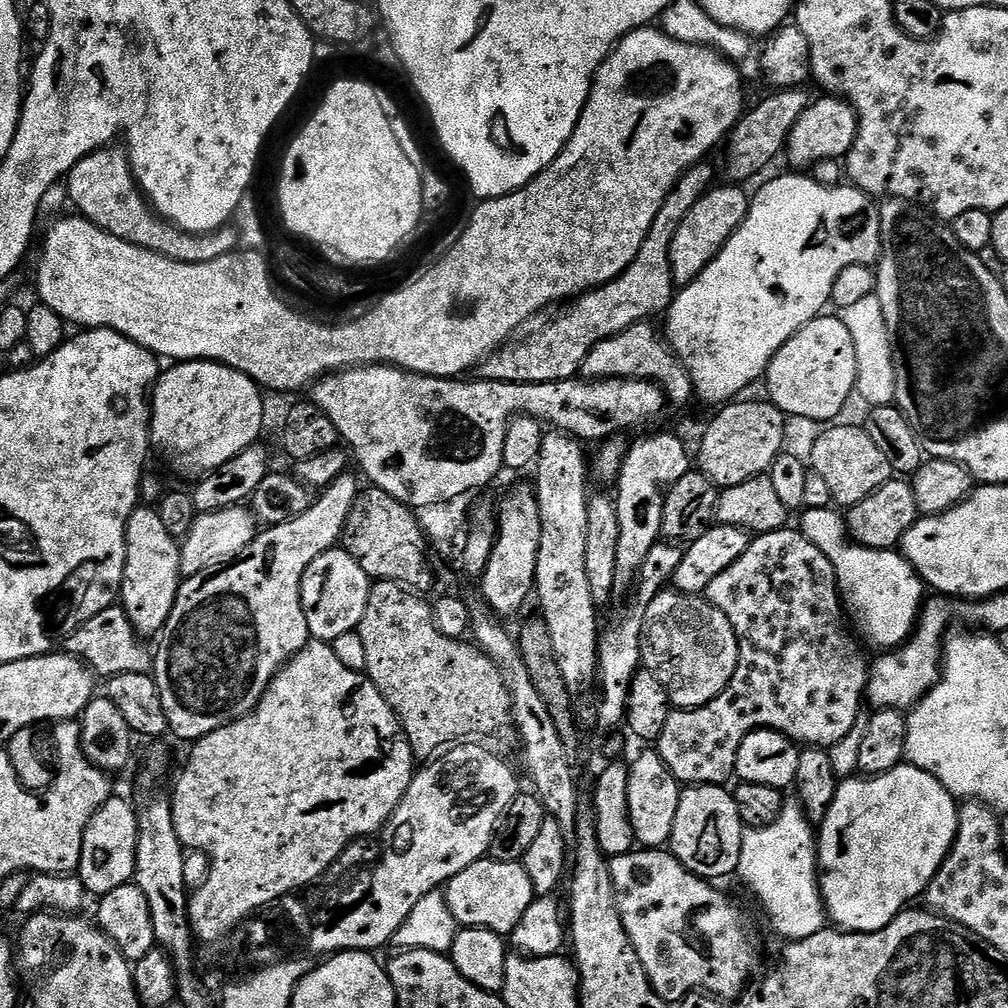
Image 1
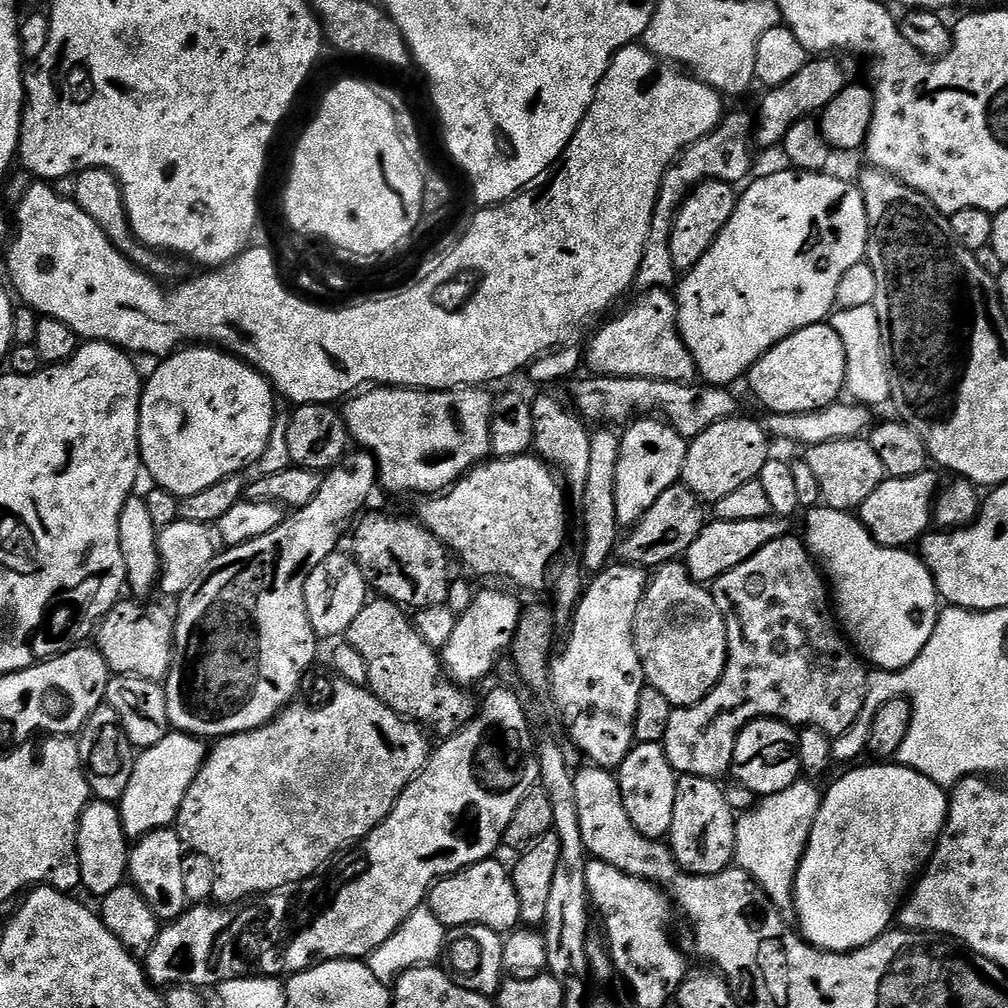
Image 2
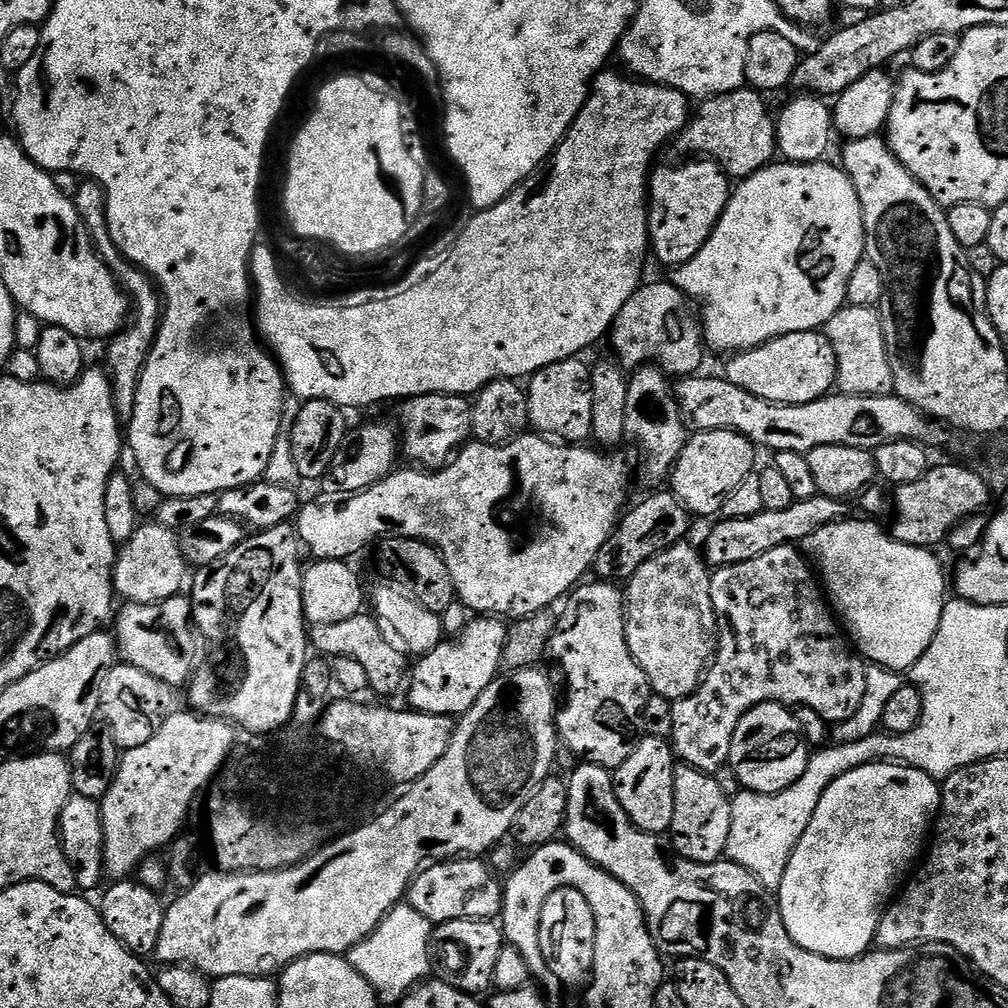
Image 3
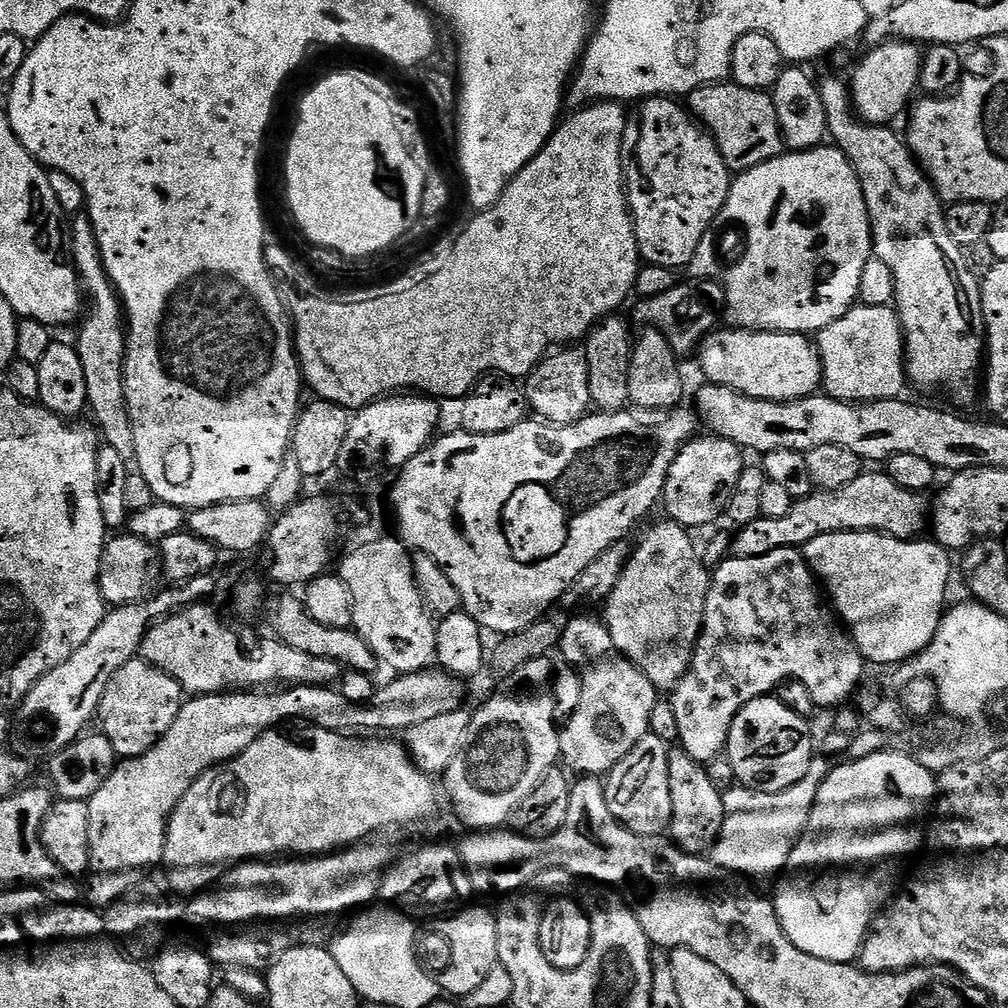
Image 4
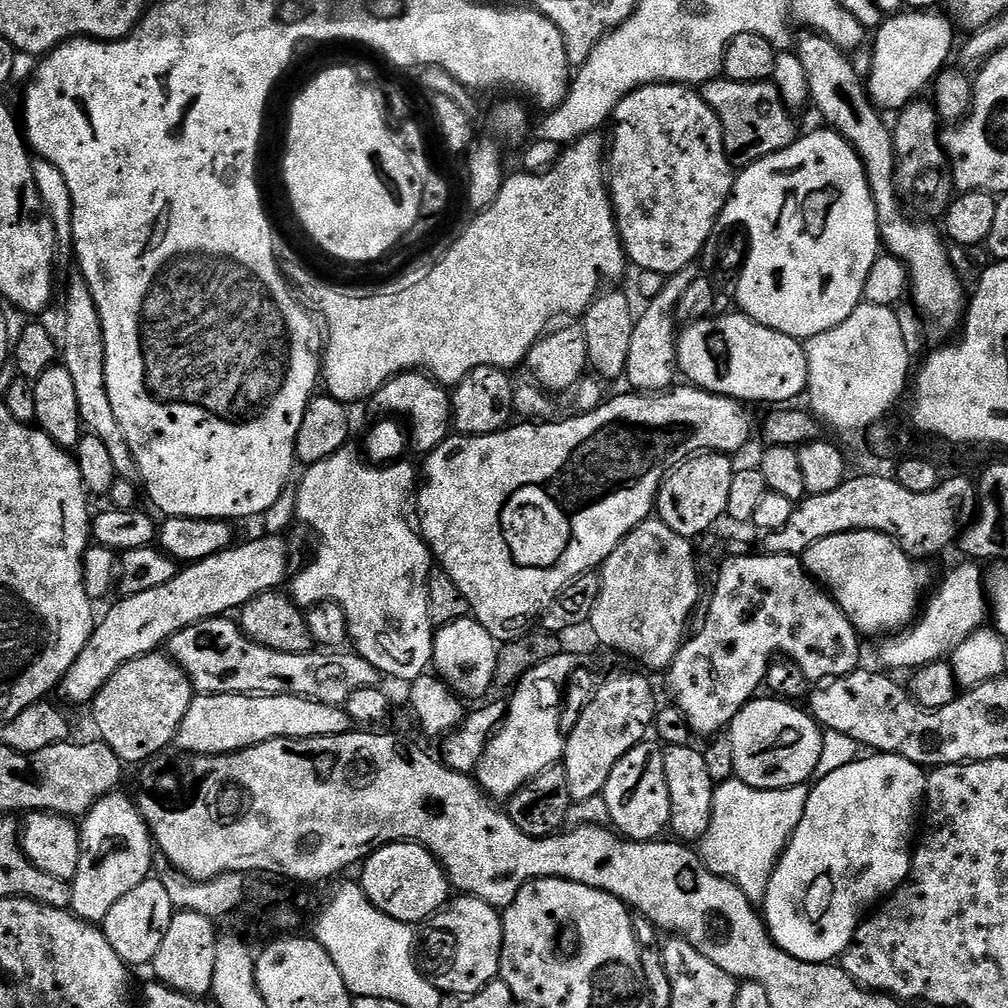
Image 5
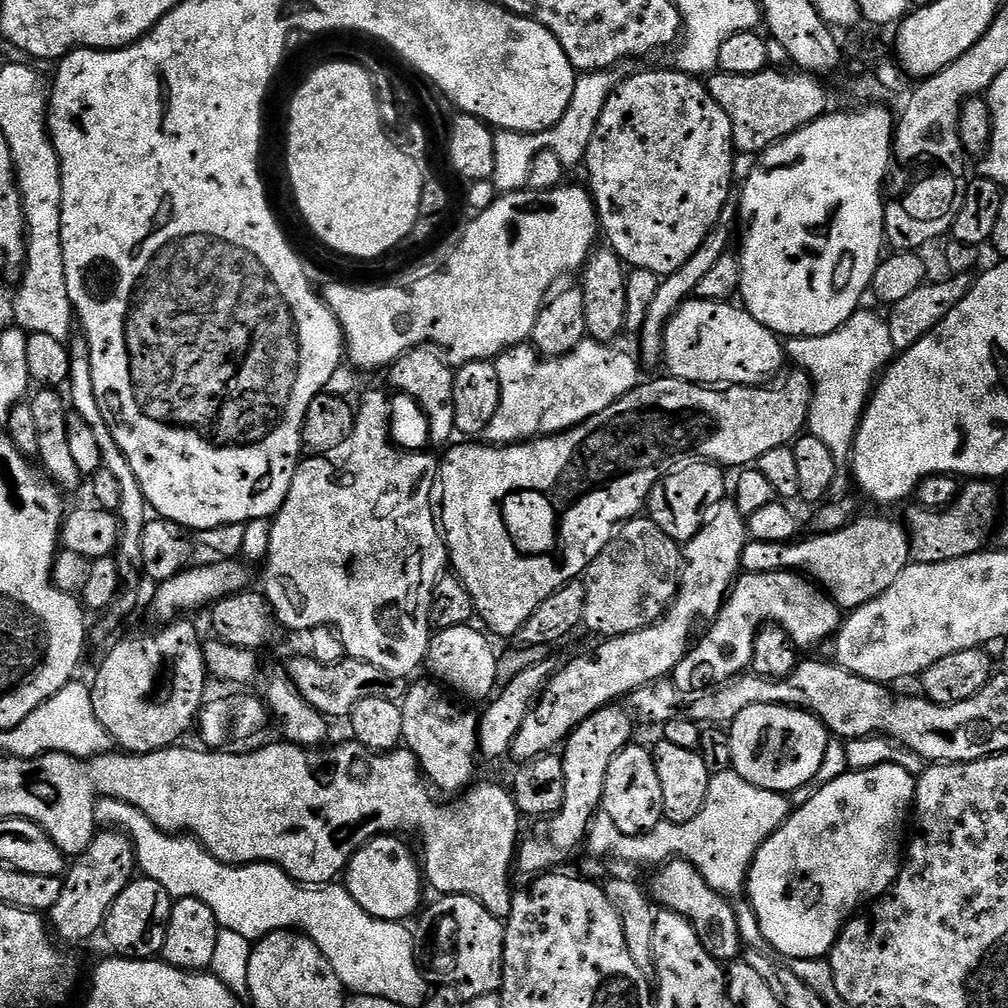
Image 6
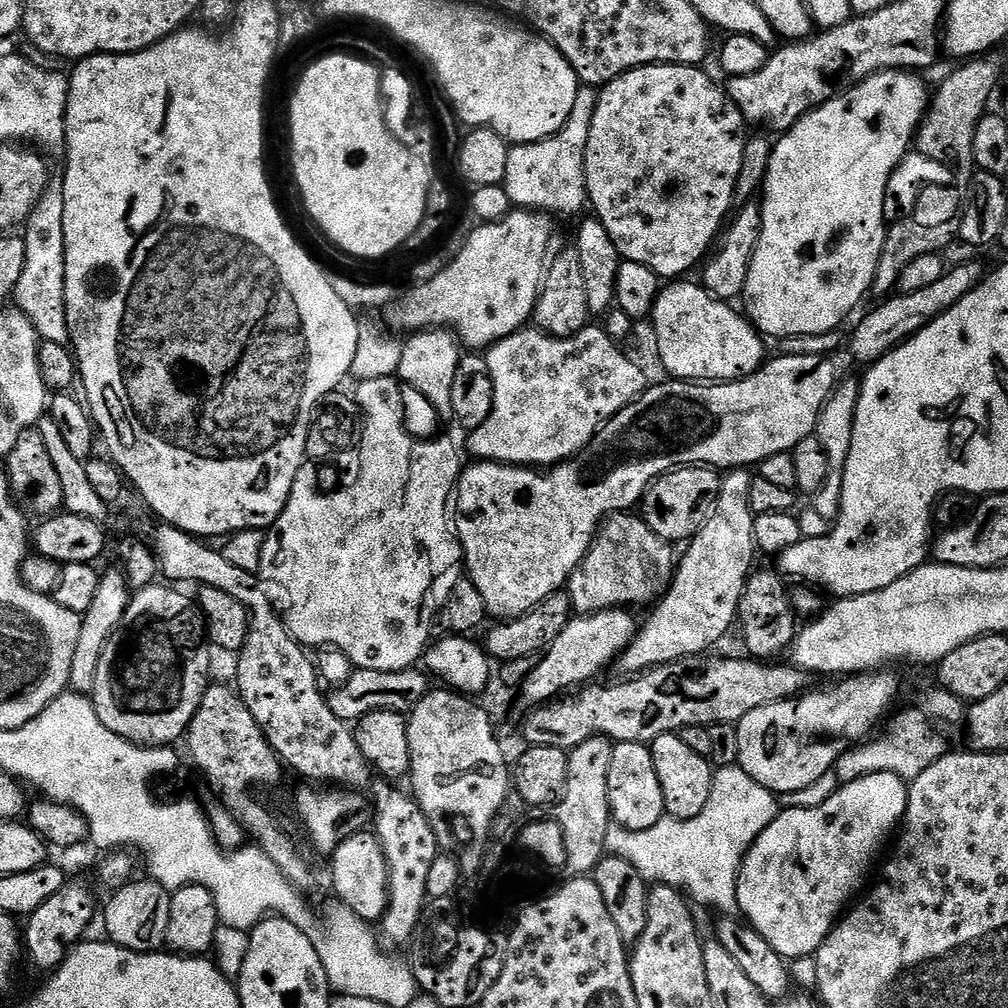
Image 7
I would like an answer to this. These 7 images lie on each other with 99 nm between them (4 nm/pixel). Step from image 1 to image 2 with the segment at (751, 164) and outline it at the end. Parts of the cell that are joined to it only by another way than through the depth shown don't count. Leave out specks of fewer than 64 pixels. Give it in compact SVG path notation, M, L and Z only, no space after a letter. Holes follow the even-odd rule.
M820 54L815 58L809 59L806 66L802 66L802 70L798 70L798 74L794 74L794 78L790 78L790 82L782 82L782 86L767 89L760 100L760 116L758 112L758 127L754 132L754 144L757 149L772 148L783 145L786 134L790 134L790 126L794 126L794 122L806 120L815 117L817 114L823 113L824 109L830 106L830 102L834 102L834 98L838 98L838 94L842 94L842 90L847 88L850 83L848 72L839 64L837 57L832 54Z

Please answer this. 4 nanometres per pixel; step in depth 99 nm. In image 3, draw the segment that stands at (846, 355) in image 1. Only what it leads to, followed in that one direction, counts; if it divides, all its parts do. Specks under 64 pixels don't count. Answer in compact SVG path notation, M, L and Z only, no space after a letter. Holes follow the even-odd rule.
M823 331L795 332L768 340L749 352L731 357L726 379L742 390L775 404L805 404L821 400L837 387L834 346Z

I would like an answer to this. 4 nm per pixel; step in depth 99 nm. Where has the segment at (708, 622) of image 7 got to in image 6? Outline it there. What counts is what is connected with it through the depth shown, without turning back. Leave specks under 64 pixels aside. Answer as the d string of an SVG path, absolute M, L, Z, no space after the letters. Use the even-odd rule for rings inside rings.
M721 503L701 524L698 534L683 545L684 565L678 577L678 595L664 617L637 632L601 639L593 652L574 657L565 668L557 667L544 685L540 699L526 714L522 730L518 730L518 738L512 743L511 759L523 762L559 749L569 734L599 708L607 708L619 701L616 700L619 696L627 697L640 688L671 677L693 643L696 627L703 620L711 622L719 616L741 571L742 550L749 539L746 518L735 503Z

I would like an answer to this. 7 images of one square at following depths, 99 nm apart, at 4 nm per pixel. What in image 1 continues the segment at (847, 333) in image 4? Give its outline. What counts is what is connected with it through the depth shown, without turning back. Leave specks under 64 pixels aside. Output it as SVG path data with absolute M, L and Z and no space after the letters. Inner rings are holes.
M875 294L862 298L854 306L839 309L838 315L846 326L846 330L850 330L850 338L854 338L854 354L858 354L855 395L861 396L866 402L865 405L873 408L892 404L896 398L894 362L892 361L893 337L882 318L882 306L878 298Z

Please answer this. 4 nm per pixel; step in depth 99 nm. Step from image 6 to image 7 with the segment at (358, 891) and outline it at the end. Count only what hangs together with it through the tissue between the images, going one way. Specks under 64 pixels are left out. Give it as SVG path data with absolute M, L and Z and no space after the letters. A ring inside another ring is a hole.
M371 831L356 832L353 836L348 836L330 854L332 860L332 888L336 891L335 899L341 904L345 904L358 918L369 922L376 922L383 917L388 909L388 863L384 857L384 851L380 841L376 839Z

